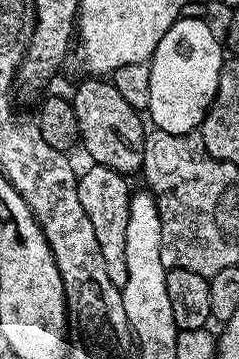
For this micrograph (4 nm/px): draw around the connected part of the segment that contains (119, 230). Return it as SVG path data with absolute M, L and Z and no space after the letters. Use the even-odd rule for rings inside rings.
M90 165L90 170L81 170L77 179L79 204L95 228L95 240L99 240L99 252L103 252L103 268L111 276L111 284L123 287L127 284L127 220L129 219L130 179L106 166Z

